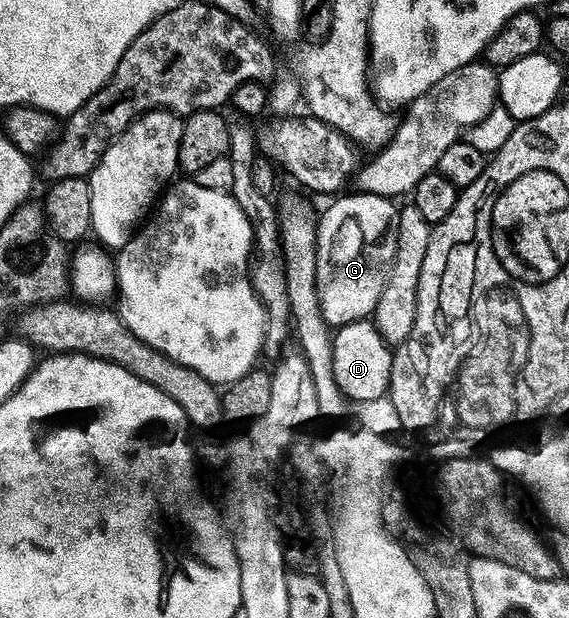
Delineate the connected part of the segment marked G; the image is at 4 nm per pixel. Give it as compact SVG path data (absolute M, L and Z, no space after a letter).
M353 193L337 196L326 207L326 212L317 216L317 235L315 237L315 285L319 295L319 309L323 319L331 329L348 325L352 321L370 319L376 309L376 301L384 293L384 285L392 273L392 265L396 257L396 241L398 240L398 213L394 207L395 200L384 195L368 195Z

